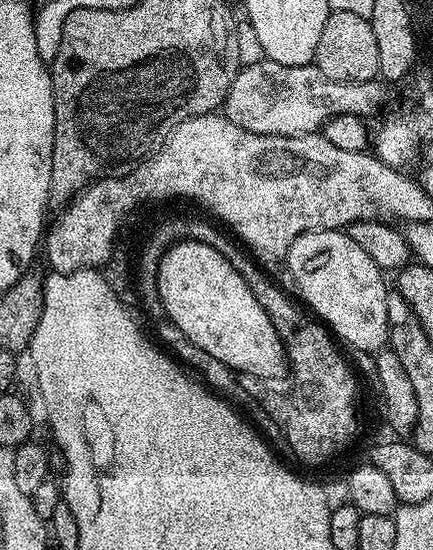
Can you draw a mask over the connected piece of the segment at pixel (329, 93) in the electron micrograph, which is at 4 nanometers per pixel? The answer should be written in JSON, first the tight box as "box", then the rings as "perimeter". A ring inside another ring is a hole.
{"box":[223,58,387,136],"perimeter":[[[262,58],[259,62],[242,66],[232,82],[231,89],[223,104],[223,114],[233,124],[247,129],[256,135],[297,136],[314,134],[322,128],[331,117],[353,115],[368,118],[379,107],[381,99],[387,90],[386,84],[380,80],[367,82],[339,82],[331,81],[321,74],[315,63],[307,66],[281,65],[279,62]]]}

